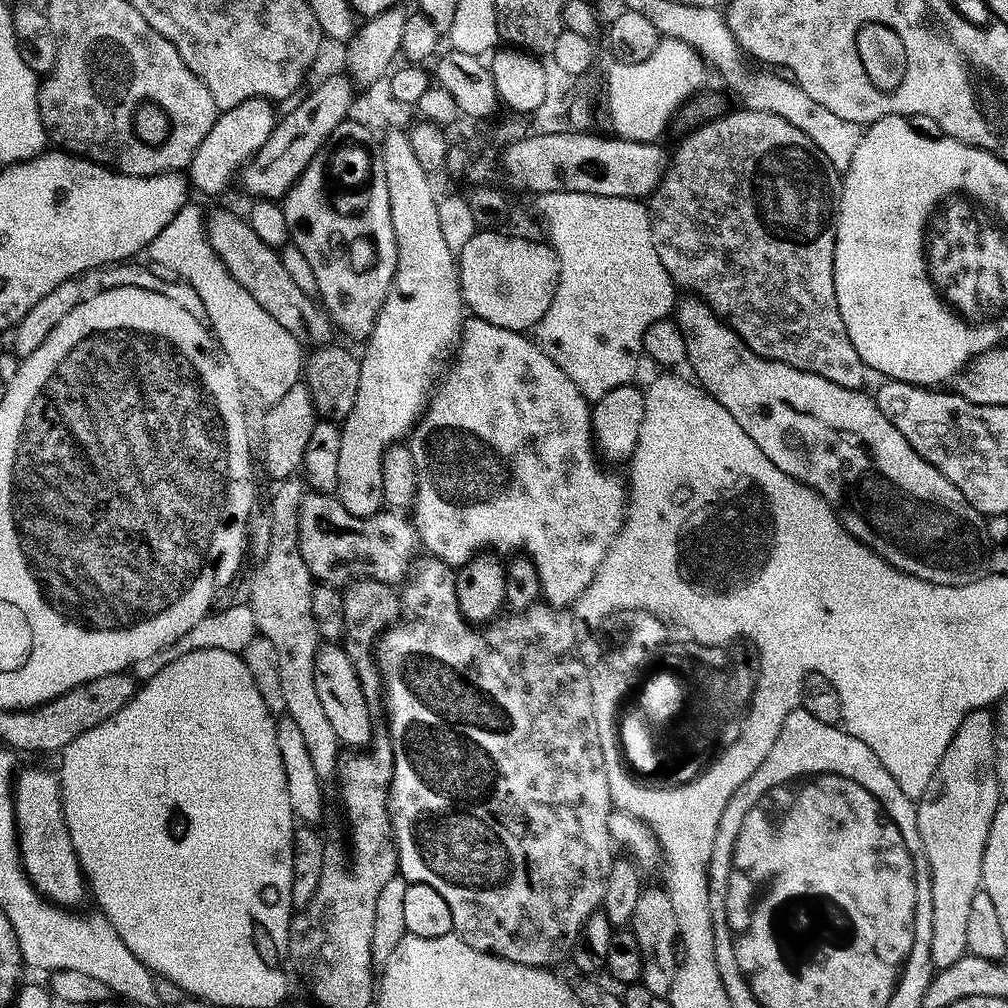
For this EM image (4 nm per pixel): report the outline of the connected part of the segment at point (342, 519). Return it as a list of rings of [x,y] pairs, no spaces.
[[[305,491],[296,510],[296,529],[300,535],[300,553],[308,564],[308,571],[313,577],[328,582],[335,572],[343,570],[344,564],[349,564],[360,578],[385,582],[400,579],[403,581],[413,563],[412,555],[418,549],[418,535],[411,519],[399,520],[396,516],[399,515],[392,510],[381,510],[375,516],[355,516],[346,510],[346,506],[342,506],[342,502],[335,495]]]

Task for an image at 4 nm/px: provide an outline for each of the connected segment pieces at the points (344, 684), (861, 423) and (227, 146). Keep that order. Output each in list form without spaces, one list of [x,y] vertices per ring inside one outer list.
[[[324,642],[316,649],[314,684],[318,686],[318,698],[322,701],[322,711],[330,718],[334,734],[344,746],[364,746],[373,739],[372,716],[368,713],[368,700],[364,697],[364,688],[360,685],[360,676],[356,673],[357,661],[349,656],[348,649],[336,642]]]
[[[688,294],[681,304],[679,301],[675,305],[674,319],[680,325],[682,334],[686,338],[686,350],[688,351],[686,364],[687,367],[692,367],[691,375],[712,393],[715,400],[732,415],[734,422],[738,422],[738,426],[742,426],[742,430],[746,430],[746,434],[754,438],[758,448],[770,458],[770,462],[774,462],[774,466],[778,466],[778,470],[782,470],[796,482],[805,480],[804,484],[815,488],[821,497],[824,495],[832,500],[840,500],[844,496],[845,512],[842,512],[842,524],[856,539],[868,545],[877,556],[883,556],[895,568],[901,568],[903,572],[909,572],[911,576],[929,580],[932,584],[968,584],[985,571],[986,557],[989,555],[990,548],[986,543],[986,528],[982,523],[980,513],[970,506],[970,502],[966,502],[966,498],[962,498],[960,491],[941,472],[934,466],[930,466],[930,462],[923,460],[912,449],[910,442],[906,442],[906,438],[890,422],[890,418],[882,414],[875,399],[869,393],[867,396],[867,391],[858,388],[843,388],[813,372],[803,372],[800,368],[795,368],[790,364],[759,356],[751,346],[744,343],[743,338],[728,323],[716,315],[716,311],[710,305],[704,303],[695,294]]]
[[[253,98],[233,108],[223,109],[217,115],[214,126],[206,134],[206,138],[202,138],[186,168],[187,179],[195,191],[197,188],[198,191],[212,196],[227,186],[232,172],[234,176],[243,169],[260,149],[262,142],[266,142],[266,138],[277,123],[277,113],[272,113],[271,107],[273,108],[273,105],[267,99]]]

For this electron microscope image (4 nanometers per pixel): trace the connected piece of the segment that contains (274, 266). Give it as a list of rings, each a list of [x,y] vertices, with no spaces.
[[[220,208],[217,212],[207,213],[206,235],[210,246],[217,256],[223,260],[228,273],[252,295],[254,302],[266,310],[274,322],[293,334],[301,334],[308,328],[308,324],[316,324],[320,316],[311,304],[309,293],[304,292],[290,278],[290,270],[280,261],[280,252],[262,242],[255,234],[249,221],[242,215],[235,216],[232,212]]]

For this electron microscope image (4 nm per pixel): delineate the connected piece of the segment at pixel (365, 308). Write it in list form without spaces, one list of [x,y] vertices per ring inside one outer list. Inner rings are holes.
[[[317,158],[308,165],[306,171],[296,182],[288,195],[283,197],[282,207],[291,243],[306,256],[310,270],[314,270],[316,292],[324,299],[332,320],[348,336],[360,342],[367,341],[372,335],[380,308],[392,292],[392,279],[396,273],[396,239],[394,226],[390,222],[390,198],[386,194],[386,178],[376,176],[373,184],[364,184],[355,188],[352,184],[340,184],[348,176],[344,164],[335,164]]]

